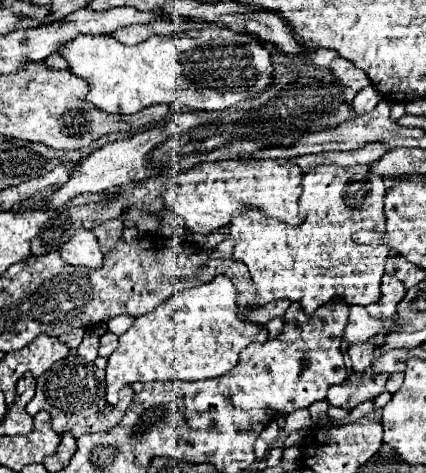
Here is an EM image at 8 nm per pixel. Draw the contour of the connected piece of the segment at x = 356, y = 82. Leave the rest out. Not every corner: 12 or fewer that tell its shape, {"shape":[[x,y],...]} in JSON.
{"shape":[[340,56],[330,64],[340,86],[359,92],[371,83],[364,71]]}

